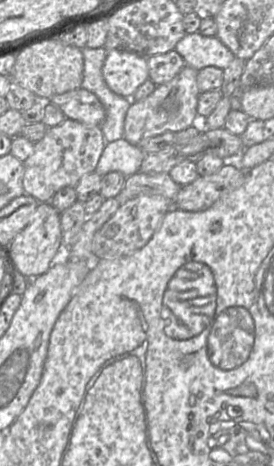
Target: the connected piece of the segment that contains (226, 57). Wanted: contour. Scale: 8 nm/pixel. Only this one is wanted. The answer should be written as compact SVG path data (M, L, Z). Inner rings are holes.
M199 32L185 34L175 50L184 59L186 66L201 70L208 66L225 69L235 58L217 36L204 36Z

